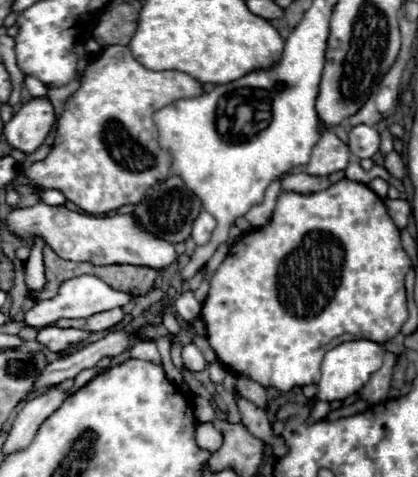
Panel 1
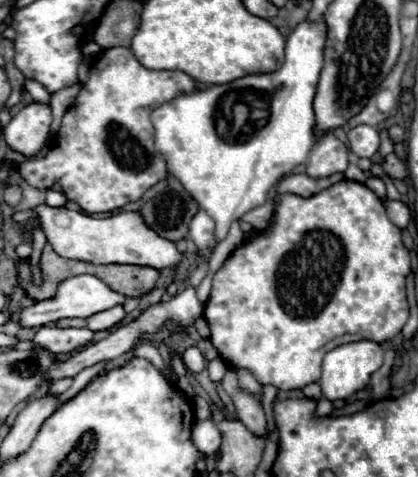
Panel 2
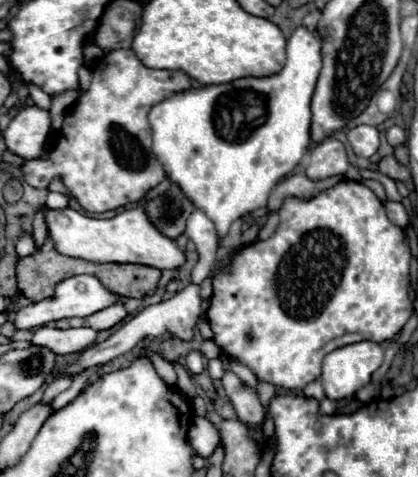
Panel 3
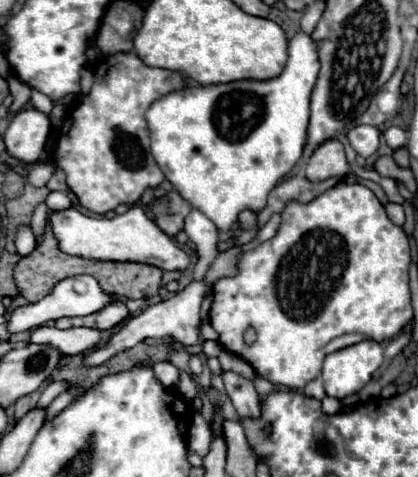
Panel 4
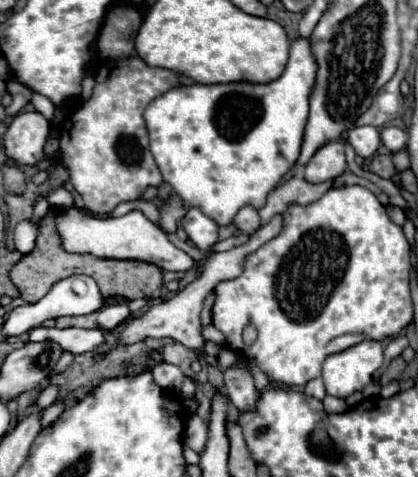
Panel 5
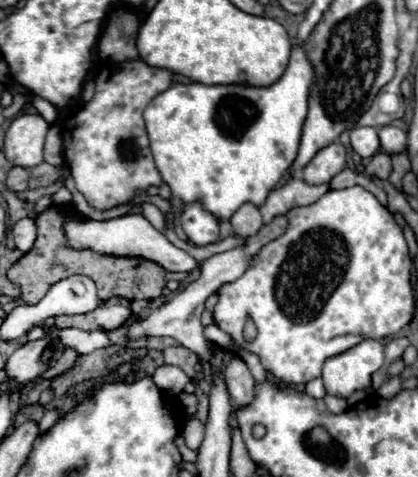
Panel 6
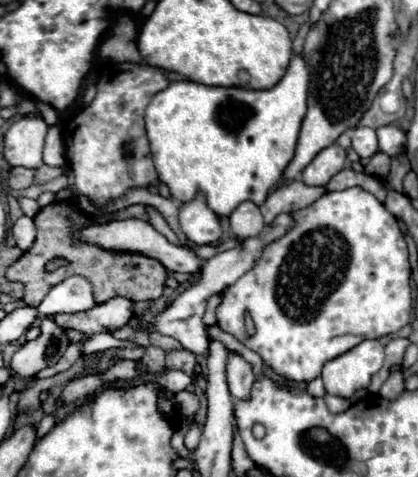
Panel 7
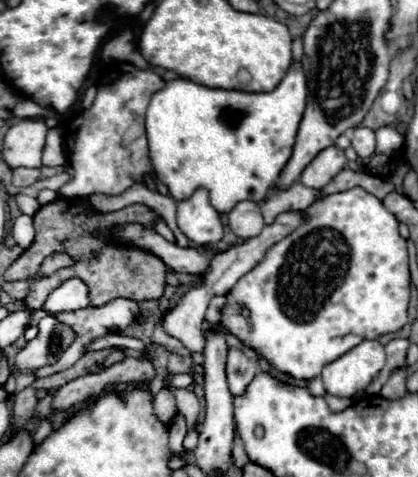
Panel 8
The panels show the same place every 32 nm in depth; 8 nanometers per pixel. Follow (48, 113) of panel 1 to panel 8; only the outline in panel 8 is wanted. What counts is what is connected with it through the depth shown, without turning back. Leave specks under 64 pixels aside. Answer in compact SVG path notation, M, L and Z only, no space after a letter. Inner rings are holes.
M26 118L12 124L4 136L2 158L10 168L42 166L42 148L48 126L42 118Z

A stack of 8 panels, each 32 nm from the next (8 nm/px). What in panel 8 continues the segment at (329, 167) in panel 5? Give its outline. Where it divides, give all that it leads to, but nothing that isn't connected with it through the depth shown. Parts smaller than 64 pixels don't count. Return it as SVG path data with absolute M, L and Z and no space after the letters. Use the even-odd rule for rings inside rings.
M330 146L322 150L302 172L300 182L308 184L310 188L324 188L342 168L346 166L344 150L338 146Z

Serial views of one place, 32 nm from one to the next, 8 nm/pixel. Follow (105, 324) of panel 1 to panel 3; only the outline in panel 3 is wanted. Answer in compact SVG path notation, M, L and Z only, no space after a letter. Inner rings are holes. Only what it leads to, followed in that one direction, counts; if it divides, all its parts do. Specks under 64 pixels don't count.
M114 304L112 308L104 308L88 318L64 318L56 322L56 328L74 328L74 326L88 326L92 330L108 330L112 326L116 326L118 322L122 322L122 318L126 316L126 308L124 304Z

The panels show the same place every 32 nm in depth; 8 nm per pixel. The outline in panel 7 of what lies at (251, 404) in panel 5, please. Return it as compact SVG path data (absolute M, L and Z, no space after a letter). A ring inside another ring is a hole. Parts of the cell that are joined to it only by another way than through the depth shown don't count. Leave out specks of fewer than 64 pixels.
M230 352L228 364L226 364L226 378L228 378L228 390L232 398L238 400L248 400L252 384L256 382L250 364L236 352Z

